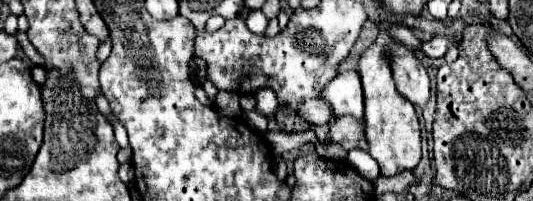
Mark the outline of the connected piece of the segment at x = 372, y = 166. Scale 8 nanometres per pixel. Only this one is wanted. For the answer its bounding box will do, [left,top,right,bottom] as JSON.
[346,150,380,180]

